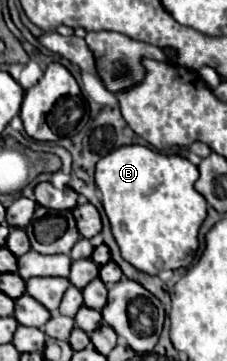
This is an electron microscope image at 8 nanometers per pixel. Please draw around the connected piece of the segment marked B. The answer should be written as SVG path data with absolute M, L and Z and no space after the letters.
M140 144L122 146L96 164L102 206L126 262L150 276L194 262L200 246L198 232L208 206L204 196L194 190L196 180L198 168L190 160Z

